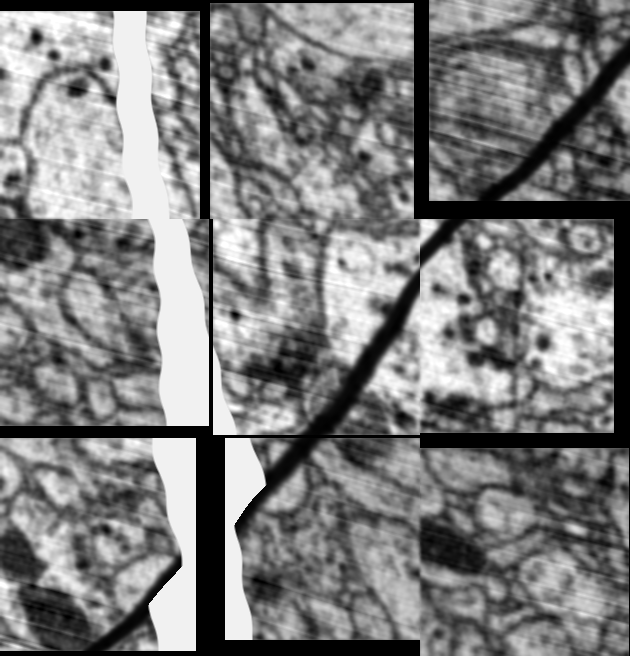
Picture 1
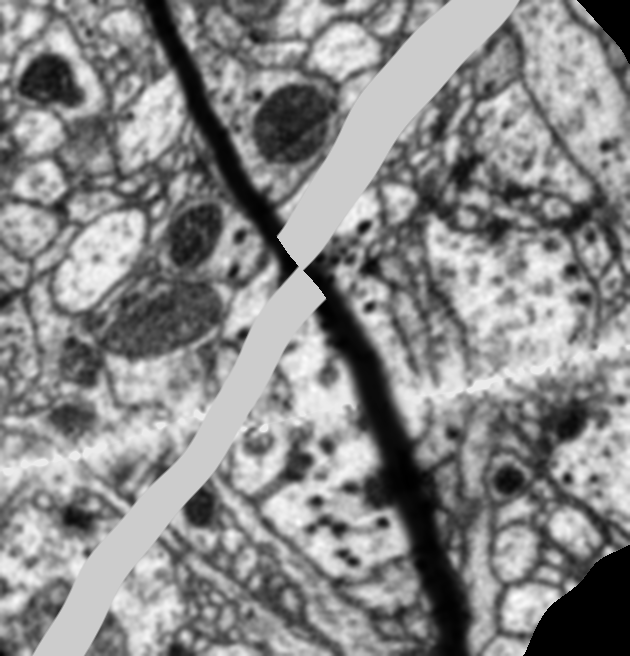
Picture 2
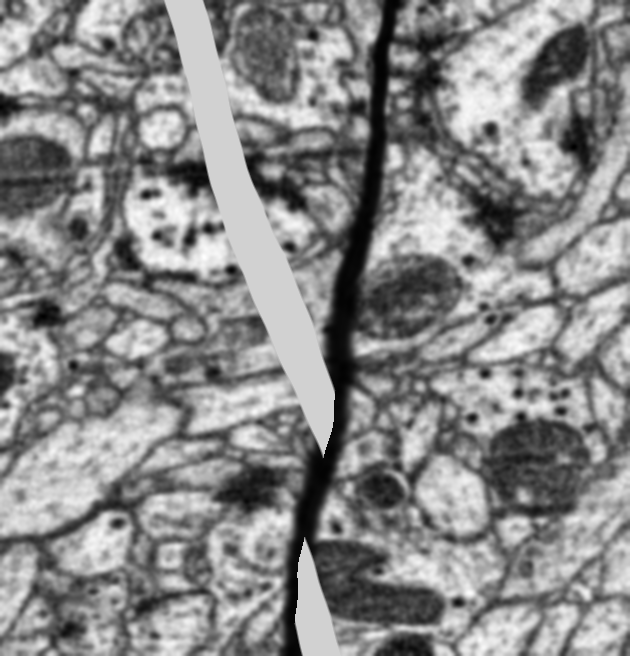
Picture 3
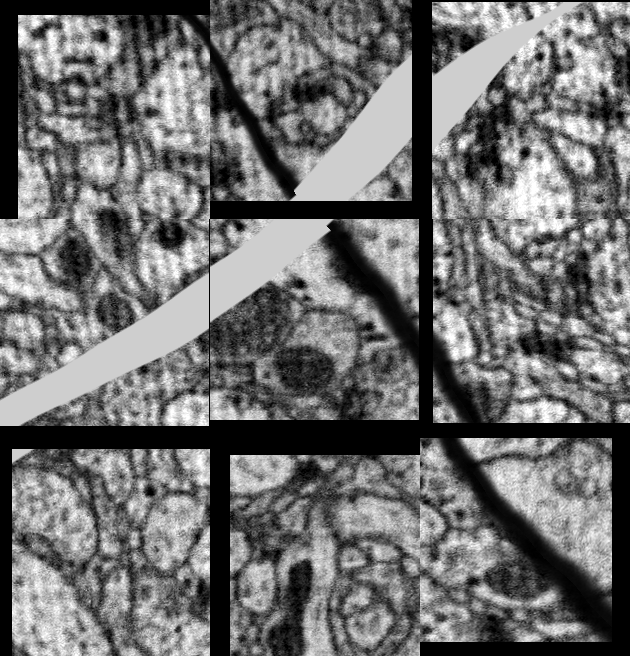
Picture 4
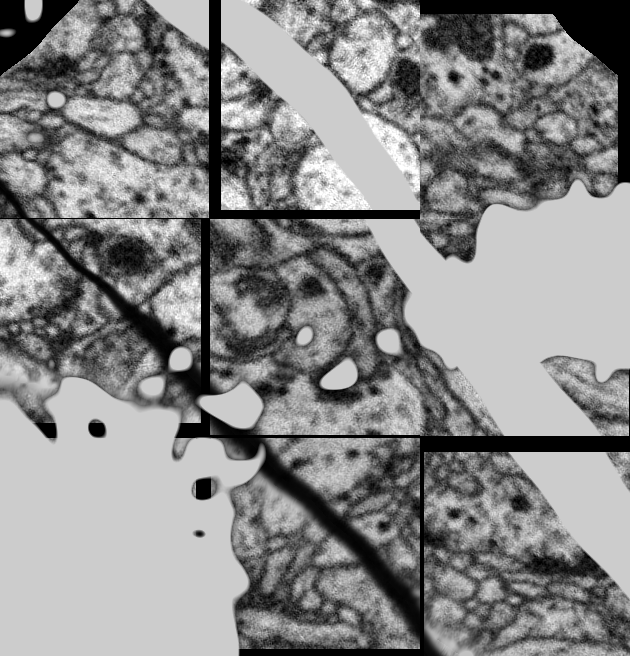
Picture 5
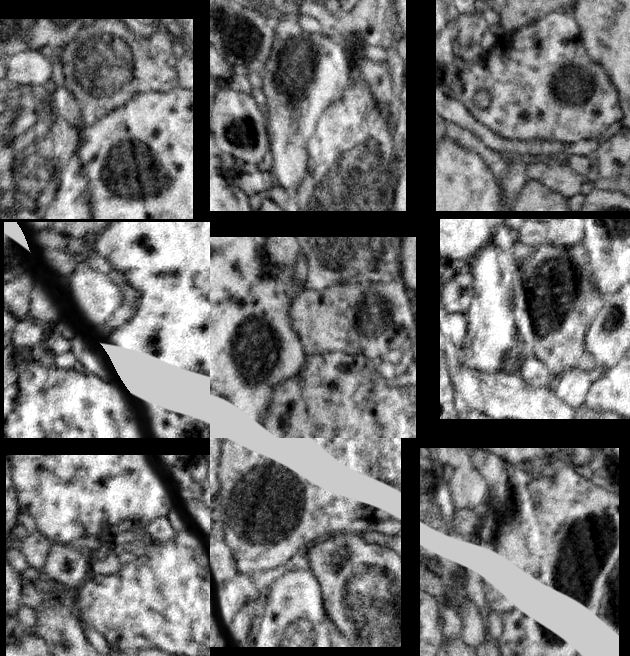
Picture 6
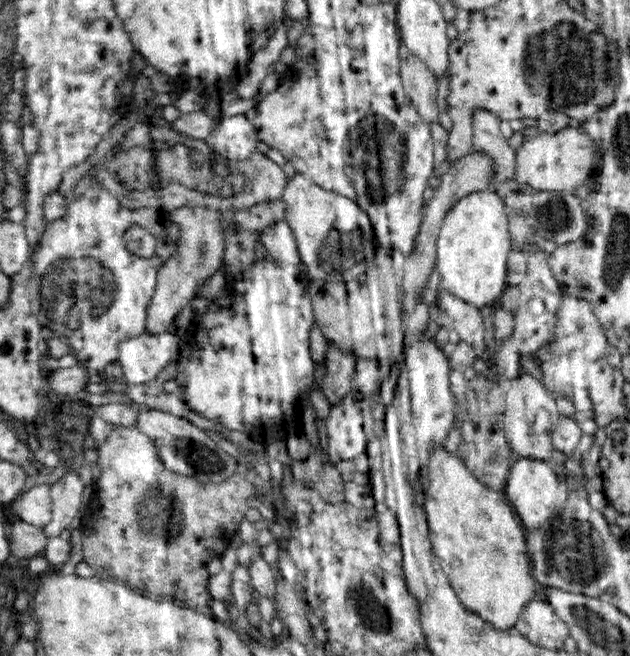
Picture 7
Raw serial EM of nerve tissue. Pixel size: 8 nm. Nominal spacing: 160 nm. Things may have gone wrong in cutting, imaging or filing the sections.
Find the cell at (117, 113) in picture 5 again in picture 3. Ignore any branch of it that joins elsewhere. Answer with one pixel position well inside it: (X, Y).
(534, 328)

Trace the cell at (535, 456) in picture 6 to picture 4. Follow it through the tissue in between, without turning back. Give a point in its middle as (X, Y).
(367, 629)

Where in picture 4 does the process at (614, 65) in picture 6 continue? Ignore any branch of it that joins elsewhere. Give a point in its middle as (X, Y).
(41, 614)

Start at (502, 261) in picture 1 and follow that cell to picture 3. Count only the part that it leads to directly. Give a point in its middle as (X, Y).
(164, 129)

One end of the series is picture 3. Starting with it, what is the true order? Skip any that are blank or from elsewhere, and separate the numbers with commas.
3, 7, 5, 1, 4, 2, 6

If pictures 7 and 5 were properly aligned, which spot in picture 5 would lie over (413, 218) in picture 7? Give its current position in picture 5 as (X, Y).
(286, 227)

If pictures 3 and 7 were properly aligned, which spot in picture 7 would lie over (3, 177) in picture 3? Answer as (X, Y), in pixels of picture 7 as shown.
(169, 530)

